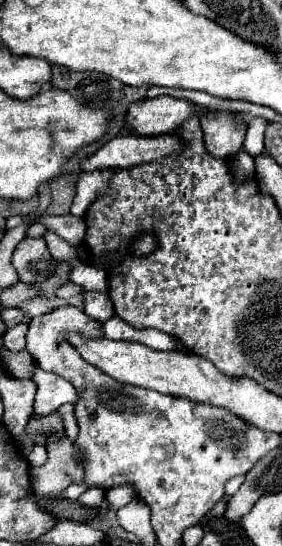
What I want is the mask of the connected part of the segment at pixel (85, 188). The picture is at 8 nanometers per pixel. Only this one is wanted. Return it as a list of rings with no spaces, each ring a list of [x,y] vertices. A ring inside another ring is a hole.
[[[109,169],[93,171],[93,173],[79,173],[75,203],[71,205],[71,215],[81,217],[87,211],[87,205],[91,205],[91,201],[95,201],[95,197],[99,197],[99,193],[103,193],[103,189],[107,187],[111,173],[113,171]]]

